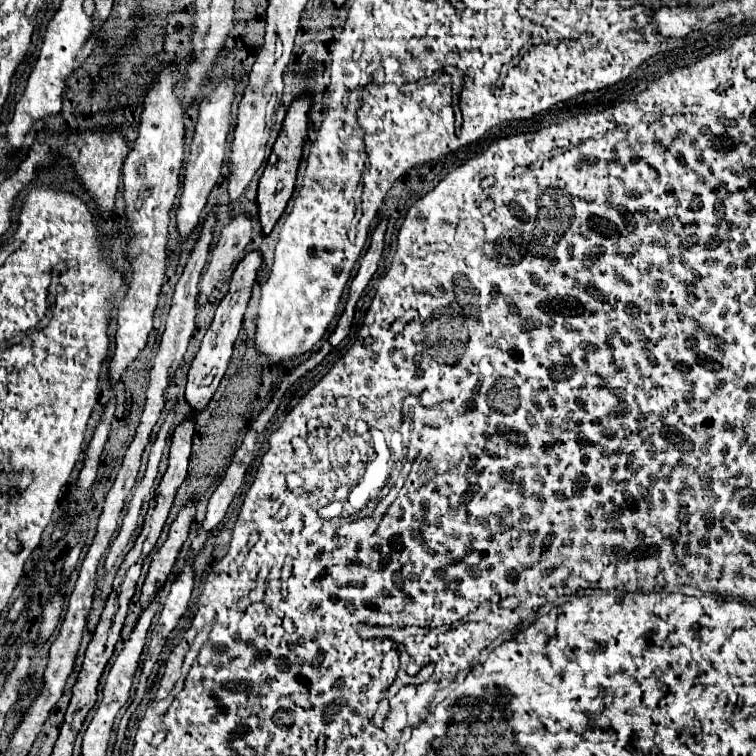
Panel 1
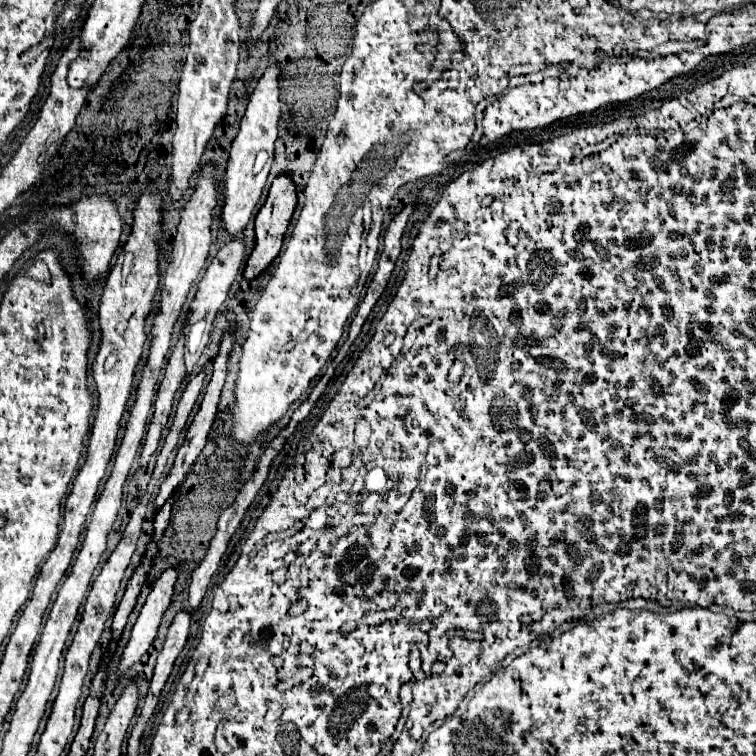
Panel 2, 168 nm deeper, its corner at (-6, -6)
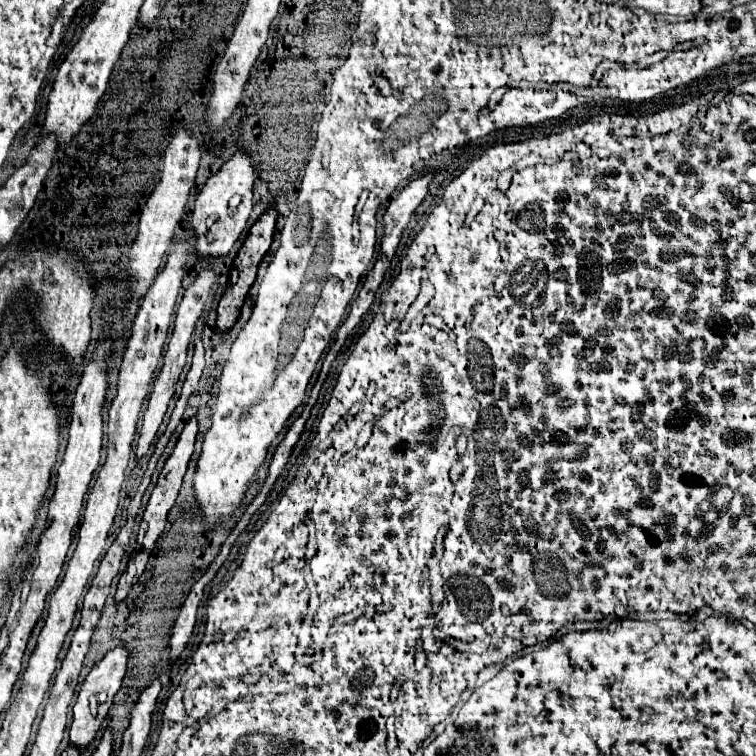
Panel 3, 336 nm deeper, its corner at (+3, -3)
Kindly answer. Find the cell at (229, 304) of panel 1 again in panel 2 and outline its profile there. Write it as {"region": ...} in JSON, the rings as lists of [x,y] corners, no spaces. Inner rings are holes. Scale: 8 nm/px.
{"region":[[[231,326],[231,328],[225,332],[225,336],[223,336],[223,340],[221,340],[221,344],[219,344],[219,352],[217,352],[217,356],[213,358],[213,376],[211,376],[211,382],[207,384],[205,394],[203,394],[203,400],[201,400],[201,406],[199,406],[199,410],[197,410],[197,414],[195,414],[195,418],[193,418],[193,422],[191,422],[191,426],[189,426],[189,430],[187,430],[187,438],[185,438],[185,442],[181,444],[179,452],[177,452],[177,458],[175,458],[173,470],[169,472],[169,476],[165,478],[165,482],[161,484],[159,496],[157,496],[157,500],[155,500],[155,510],[159,510],[159,508],[165,504],[165,500],[167,500],[175,490],[179,490],[181,482],[185,480],[185,474],[191,470],[195,458],[199,456],[199,452],[201,452],[203,446],[205,446],[207,434],[209,434],[211,424],[213,424],[213,420],[215,420],[215,416],[217,416],[217,404],[219,404],[221,388],[223,388],[223,384],[225,384],[225,376],[227,376],[227,362],[229,362],[229,354],[231,354],[233,344],[235,344],[235,328]]]}

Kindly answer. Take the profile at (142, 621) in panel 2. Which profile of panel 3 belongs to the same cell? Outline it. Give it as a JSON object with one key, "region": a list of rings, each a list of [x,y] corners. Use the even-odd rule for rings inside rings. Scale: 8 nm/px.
{"region":[[[120,645],[120,647],[114,647],[112,651],[108,651],[104,655],[104,659],[100,659],[92,667],[92,671],[86,675],[82,689],[78,693],[78,701],[74,705],[74,721],[70,727],[70,745],[78,747],[80,751],[86,751],[94,743],[94,739],[102,727],[102,721],[106,719],[106,715],[114,703],[114,695],[120,689],[120,683],[126,673],[126,663],[128,663],[128,651],[126,651],[126,647]]]}

